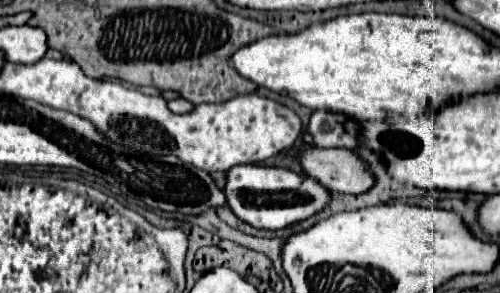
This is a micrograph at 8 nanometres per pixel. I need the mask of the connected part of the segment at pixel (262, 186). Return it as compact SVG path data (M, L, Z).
M236 165L228 171L228 183L224 187L228 195L228 205L234 215L266 231L278 231L292 227L308 217L326 209L332 201L332 193L314 177L294 173L286 167L262 167L262 165Z

